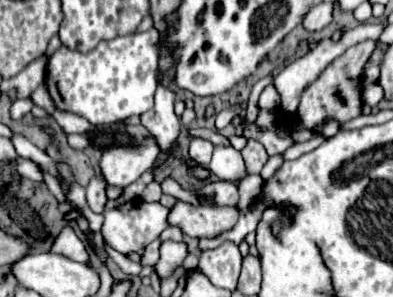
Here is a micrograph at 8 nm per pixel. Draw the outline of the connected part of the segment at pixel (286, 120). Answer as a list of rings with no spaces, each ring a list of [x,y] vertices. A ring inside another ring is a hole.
[[[372,40],[360,42],[352,48],[348,48],[342,56],[338,56],[300,96],[300,104],[294,114],[286,114],[278,110],[276,124],[294,128],[296,124],[302,124],[306,130],[314,130],[322,126],[326,120],[346,122],[362,114],[362,80],[364,80],[364,64],[372,56],[376,44]]]

